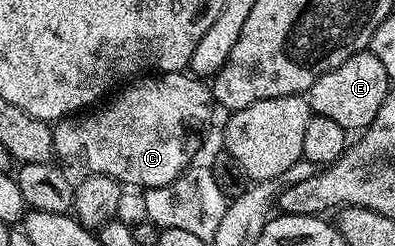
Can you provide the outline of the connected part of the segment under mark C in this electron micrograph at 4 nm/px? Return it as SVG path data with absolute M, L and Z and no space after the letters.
M180 71L143 75L132 80L127 87L124 93L116 92L106 104L99 107L104 109L96 108L94 111L58 122L53 129L55 154L60 162L72 161L77 168L87 169L83 171L88 174L112 177L124 187L140 185L140 190L146 191L173 183L173 179L182 175L199 153L199 144L203 141L203 128L211 117L211 109L213 110L213 98L208 82L190 72Z

